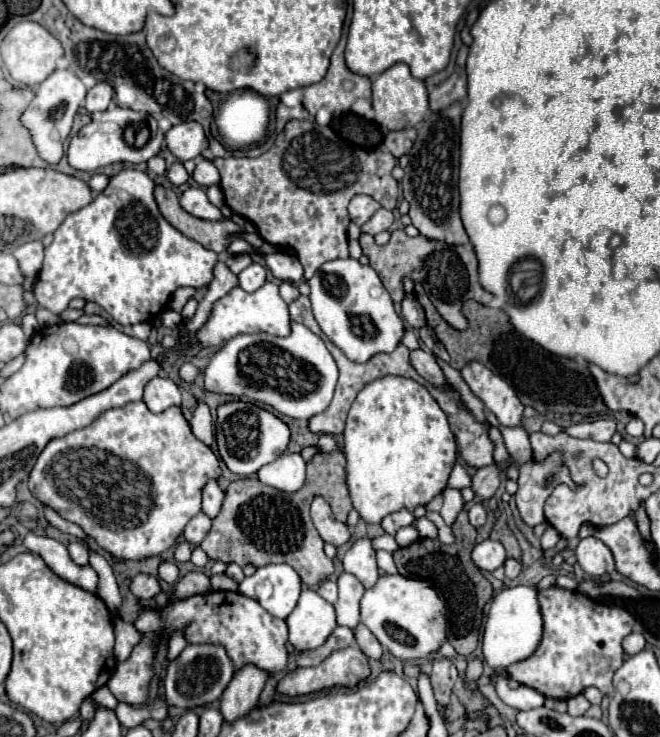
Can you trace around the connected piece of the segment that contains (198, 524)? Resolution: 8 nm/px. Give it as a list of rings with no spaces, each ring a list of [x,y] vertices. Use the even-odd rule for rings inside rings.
[[[200,512],[198,516],[194,516],[194,518],[188,522],[188,526],[186,526],[186,530],[184,530],[184,538],[186,538],[190,544],[198,546],[198,544],[204,540],[204,536],[208,534],[210,528],[212,528],[212,520],[210,520],[204,512]]]

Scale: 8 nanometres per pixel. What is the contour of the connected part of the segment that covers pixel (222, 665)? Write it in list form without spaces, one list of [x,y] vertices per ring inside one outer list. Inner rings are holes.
[[[188,644],[180,652],[180,656],[168,666],[166,680],[164,680],[166,702],[168,702],[168,706],[178,706],[184,710],[212,704],[228,688],[232,676],[234,676],[234,668],[232,668],[232,662],[222,646]]]

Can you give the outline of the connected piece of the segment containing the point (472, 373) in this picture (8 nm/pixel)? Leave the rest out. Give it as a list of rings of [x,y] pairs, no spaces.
[[[476,360],[468,362],[460,372],[470,390],[484,402],[502,426],[520,426],[524,406],[504,378]]]

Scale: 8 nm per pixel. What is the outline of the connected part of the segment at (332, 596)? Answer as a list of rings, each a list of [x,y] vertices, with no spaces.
[[[324,580],[324,582],[320,584],[320,588],[318,588],[318,594],[320,594],[326,602],[334,604],[334,602],[338,600],[338,586],[336,586],[336,582],[334,582],[334,580]]]

